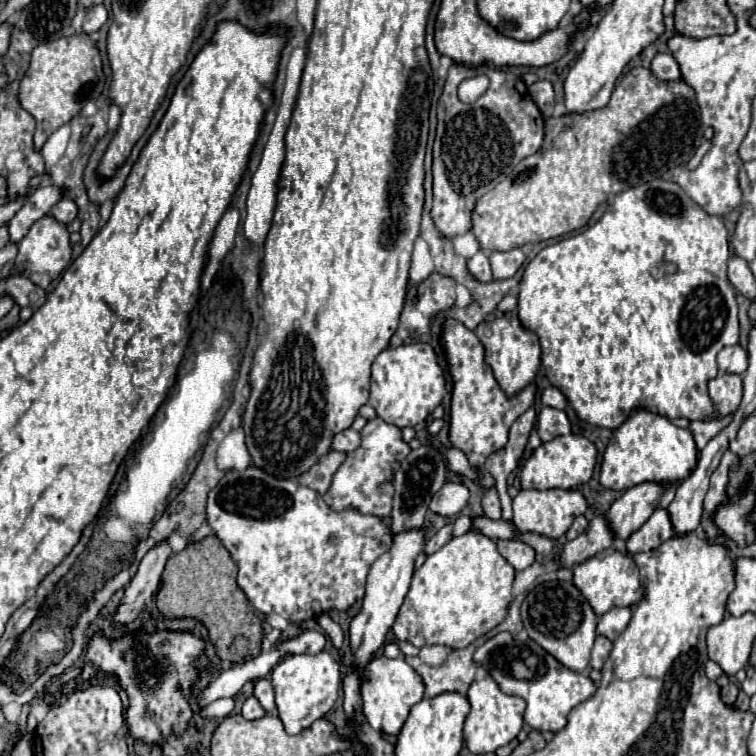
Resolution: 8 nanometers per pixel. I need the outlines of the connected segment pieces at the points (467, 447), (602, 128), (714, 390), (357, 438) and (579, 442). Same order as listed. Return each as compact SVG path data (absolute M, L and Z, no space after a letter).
M445 319L439 343L449 365L449 375L453 379L449 441L453 447L461 449L467 455L471 467L477 469L481 463L487 461L491 453L507 445L509 427L535 403L537 385L529 383L517 395L509 397L493 377L493 369L485 363L485 349L479 337L457 319Z
M633 67L619 79L607 107L593 113L563 115L545 121L545 141L541 149L525 157L493 191L477 199L471 231L481 249L511 251L525 243L539 243L581 229L609 193L621 193L633 185L661 177L669 167L685 165L693 157L693 151L697 151L699 127L699 105L693 89L683 79L661 81L651 69Z
M719 373L715 379L709 381L709 397L715 405L715 413L719 419L735 413L737 405L743 397L743 383L739 375Z
M345 429L341 433L337 433L337 437L333 439L333 449L335 451L345 451L351 453L361 445L361 435L355 429Z
M561 435L549 443L541 443L521 471L521 487L523 489L575 489L587 483L595 471L597 449L583 435Z

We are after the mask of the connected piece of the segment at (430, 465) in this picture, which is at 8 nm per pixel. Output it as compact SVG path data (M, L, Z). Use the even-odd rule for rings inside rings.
M421 445L419 449L411 451L401 467L395 473L395 495L393 495L393 511L391 511L391 529L395 535L403 531L413 531L421 529L425 523L425 513L429 509L429 501L433 493L437 493L443 483L447 481L445 477L445 461L441 459L441 453L431 447L431 445Z

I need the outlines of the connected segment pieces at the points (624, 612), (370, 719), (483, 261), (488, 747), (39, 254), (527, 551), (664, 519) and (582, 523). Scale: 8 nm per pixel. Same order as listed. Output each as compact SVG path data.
M615 607L611 611L607 611L605 615L599 617L599 623L597 623L597 633L615 641L619 637L619 633L629 625L629 619L631 619L631 609L629 607Z
M385 655L375 657L369 663L369 681L361 685L361 697L363 697L363 715L367 723L383 735L399 735L409 709L423 699L423 681L413 673L413 669L405 663L403 657L387 659Z
M477 251L469 261L467 261L467 269L469 273L481 281L481 283L489 283L493 277L491 277L491 267L489 267L489 257L485 251Z
M493 677L473 681L467 693L467 699L471 703L471 713L465 719L463 735L465 735L465 743L471 753L477 753L477 755L493 753L497 747L503 747L517 737L523 725L525 699L505 695Z
M41 217L33 223L29 233L19 243L19 255L15 259L15 271L23 277L29 277L35 285L47 289L53 279L57 279L63 269L71 261L71 243L69 243L69 231L59 221L53 221L53 217Z
M497 541L497 547L515 571L523 571L535 561L535 549L523 541Z
M657 507L655 513L649 517L649 521L627 539L627 551L629 553L653 551L661 543L671 539L673 535L675 535L675 531L673 531L669 511L663 507Z
M579 515L579 517L573 521L573 525L569 527L569 531L567 531L565 539L567 539L567 541L571 541L571 539L579 537L579 535L581 535L585 529L587 529L587 519L585 519L583 515Z

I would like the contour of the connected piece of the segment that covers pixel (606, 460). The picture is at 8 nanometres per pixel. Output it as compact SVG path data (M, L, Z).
M633 411L631 417L613 431L613 439L605 449L601 465L601 485L613 491L623 491L645 481L669 487L671 483L683 483L695 467L697 445L689 429L681 429L667 417L655 413Z

